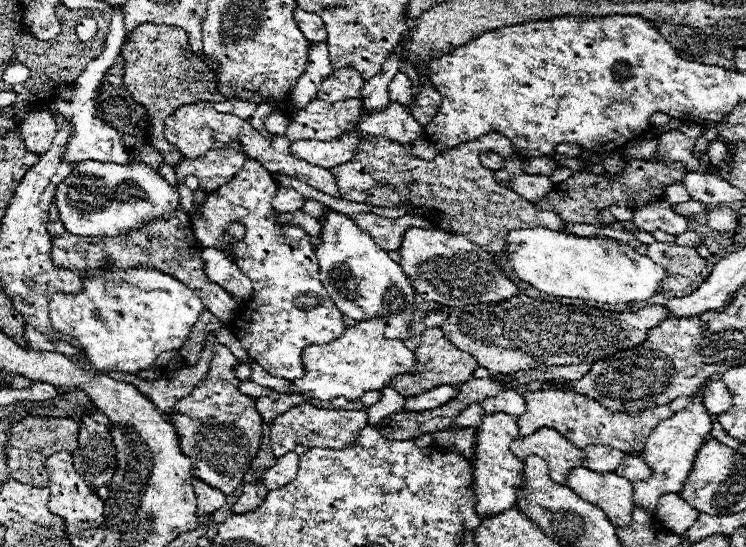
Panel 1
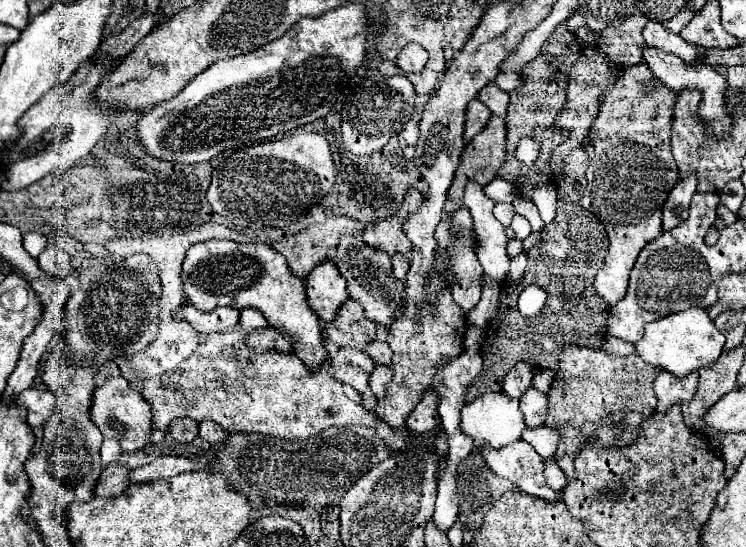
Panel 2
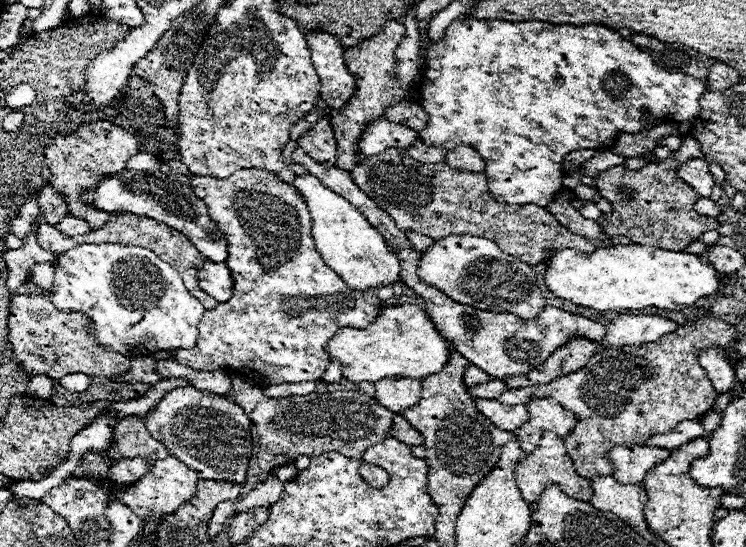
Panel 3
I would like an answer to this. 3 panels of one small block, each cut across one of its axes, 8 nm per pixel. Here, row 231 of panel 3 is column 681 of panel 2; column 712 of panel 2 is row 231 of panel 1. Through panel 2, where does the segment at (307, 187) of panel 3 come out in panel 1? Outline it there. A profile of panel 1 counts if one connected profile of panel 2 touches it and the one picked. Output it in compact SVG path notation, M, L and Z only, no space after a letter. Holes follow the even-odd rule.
M328 212L322 226L322 242L316 246L320 264L320 282L344 316L358 322L386 318L384 336L390 340L408 340L414 324L414 288L410 286L400 264L394 262L374 240L362 232L346 214Z

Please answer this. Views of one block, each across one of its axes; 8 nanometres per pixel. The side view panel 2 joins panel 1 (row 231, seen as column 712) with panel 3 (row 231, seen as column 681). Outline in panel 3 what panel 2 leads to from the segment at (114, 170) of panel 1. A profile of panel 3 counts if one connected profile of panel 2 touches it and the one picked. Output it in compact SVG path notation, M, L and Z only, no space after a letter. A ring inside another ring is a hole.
M66 216L64 220L60 220L56 224L56 230L64 236L82 236L82 234L90 234L90 228L84 220L80 218L72 218L72 216Z

